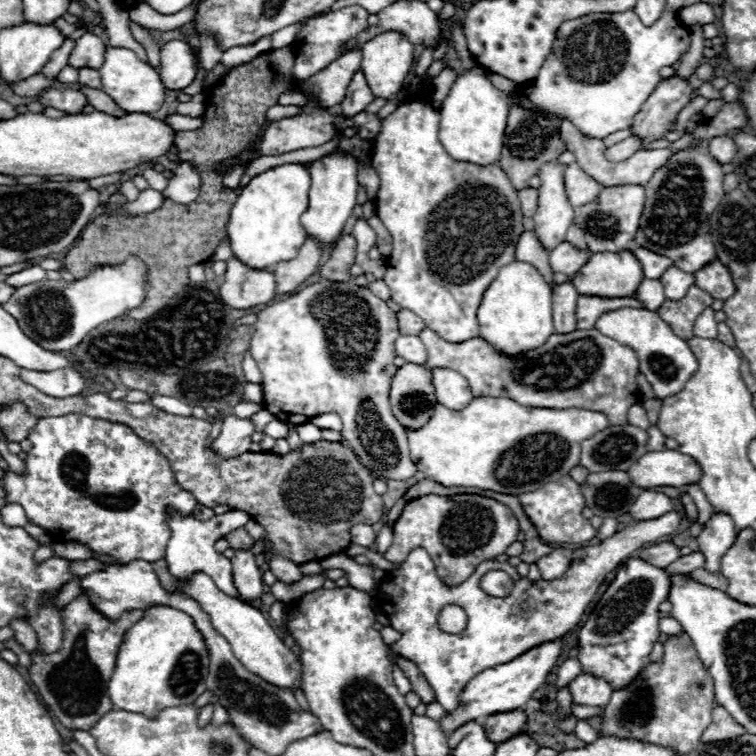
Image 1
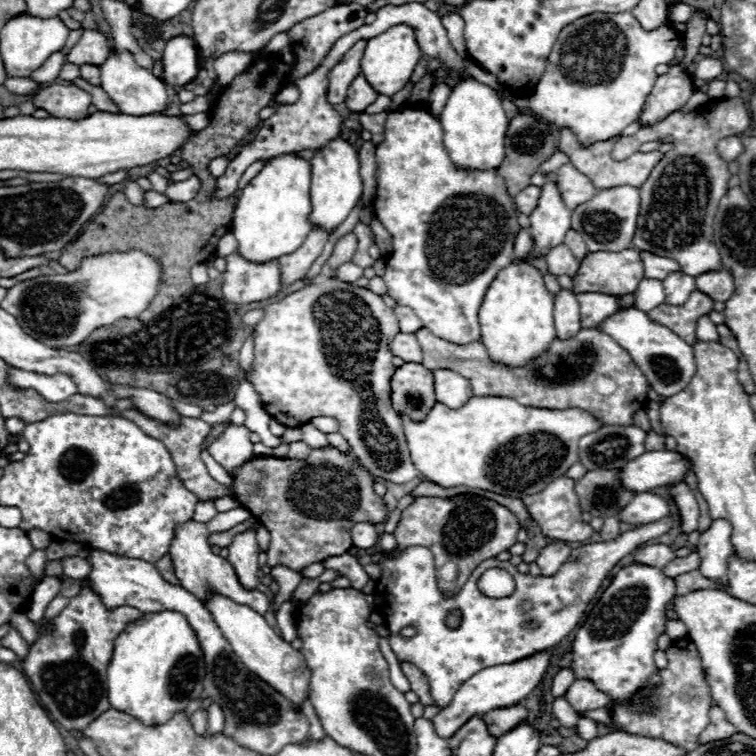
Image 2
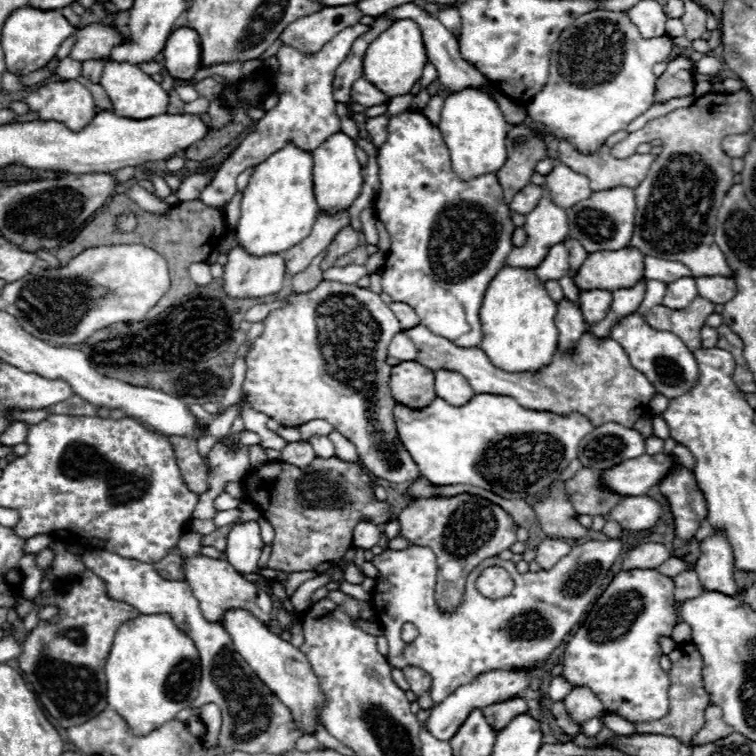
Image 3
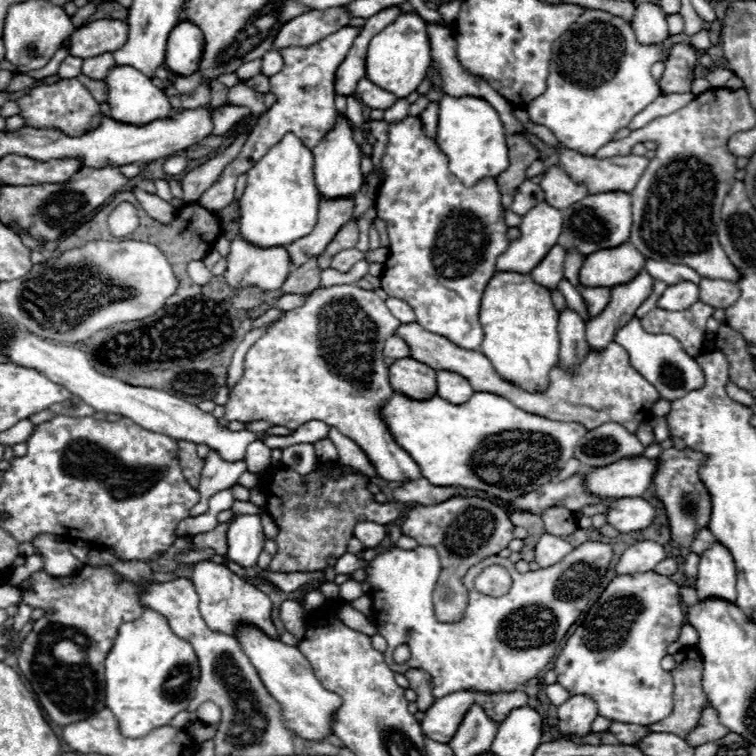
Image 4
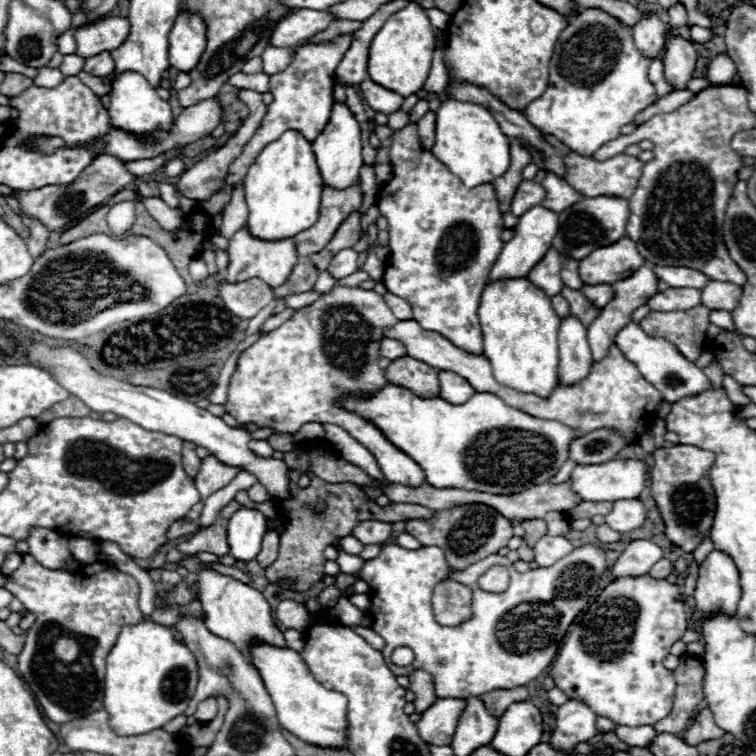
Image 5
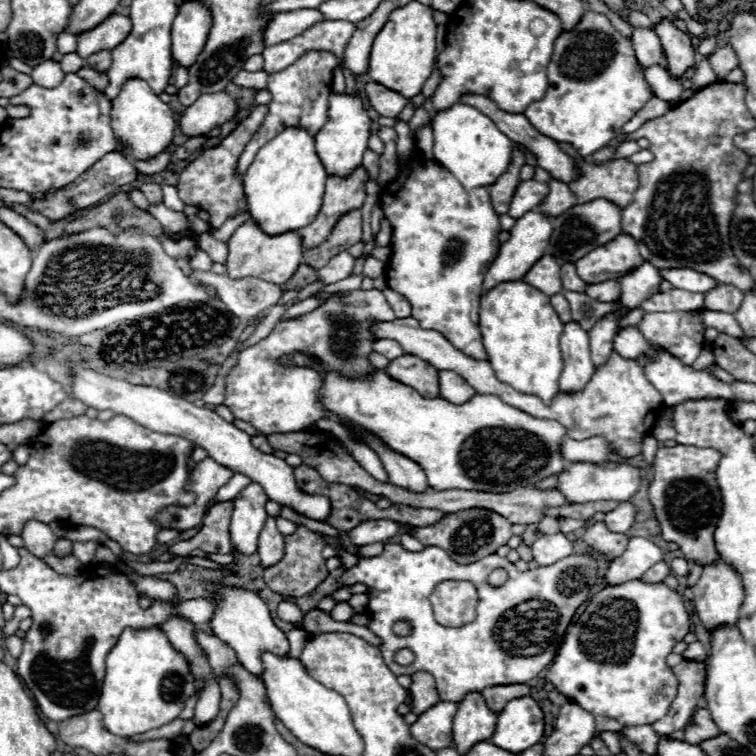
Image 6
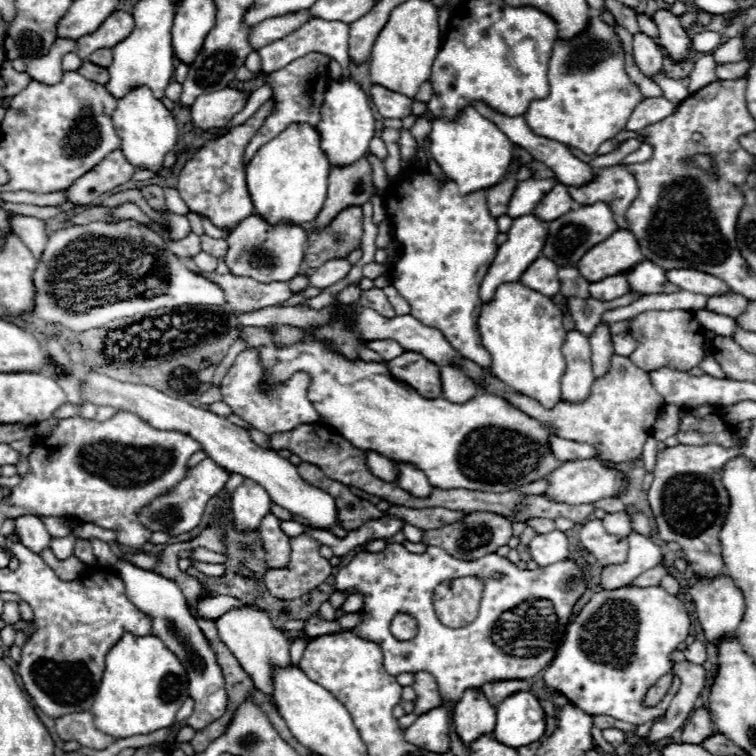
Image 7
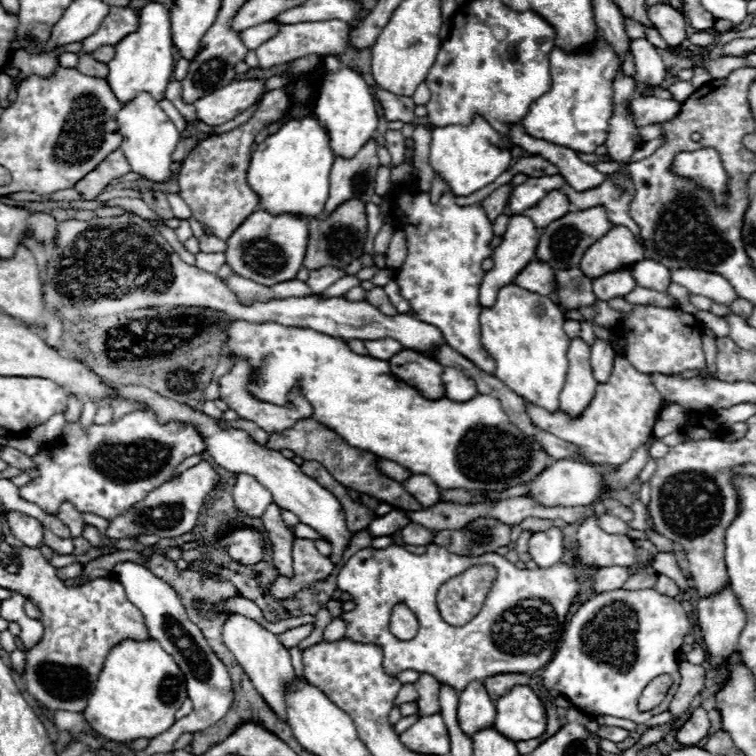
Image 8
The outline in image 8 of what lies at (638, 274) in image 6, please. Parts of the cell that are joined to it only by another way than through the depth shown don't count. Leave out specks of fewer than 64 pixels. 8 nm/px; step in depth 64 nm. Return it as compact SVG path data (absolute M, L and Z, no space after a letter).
M640 260L636 262L636 266L632 266L632 274L638 286L662 290L662 292L668 290L668 286L672 284L670 272L672 272L670 268L666 268L664 264L658 264L656 260Z

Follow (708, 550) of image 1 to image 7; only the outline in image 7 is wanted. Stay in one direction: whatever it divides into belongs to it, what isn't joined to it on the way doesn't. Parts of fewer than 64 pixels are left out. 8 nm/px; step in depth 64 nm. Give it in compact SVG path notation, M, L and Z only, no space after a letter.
M728 574L718 576L712 582L698 582L688 592L690 592L692 600L694 600L696 616L698 616L698 622L702 626L702 630L704 630L704 636L712 646L718 646L722 642L722 638L736 636L738 626L740 626L742 616L744 616L744 596L734 586L734 582L730 580Z

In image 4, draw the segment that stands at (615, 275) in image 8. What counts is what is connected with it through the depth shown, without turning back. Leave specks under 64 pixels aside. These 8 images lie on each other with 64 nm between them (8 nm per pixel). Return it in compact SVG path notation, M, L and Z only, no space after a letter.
M582 286L580 294L586 300L590 316L598 316L610 302L610 288L606 288L606 286L598 286L598 288L584 288Z

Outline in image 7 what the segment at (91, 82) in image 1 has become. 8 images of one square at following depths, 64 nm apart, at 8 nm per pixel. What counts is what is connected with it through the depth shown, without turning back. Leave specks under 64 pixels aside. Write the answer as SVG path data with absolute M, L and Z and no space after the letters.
M102 48L102 50L98 50L98 52L94 52L94 56L90 56L88 58L90 62L94 62L94 64L98 64L98 66L110 66L110 62L112 62L112 50L110 48Z

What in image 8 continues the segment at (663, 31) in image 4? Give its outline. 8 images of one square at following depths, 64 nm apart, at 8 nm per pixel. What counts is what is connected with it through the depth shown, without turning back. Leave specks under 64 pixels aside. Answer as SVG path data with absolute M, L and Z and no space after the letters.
M632 40L632 56L636 68L636 94L644 96L648 86L658 88L664 82L664 62L658 54L658 48L648 40Z

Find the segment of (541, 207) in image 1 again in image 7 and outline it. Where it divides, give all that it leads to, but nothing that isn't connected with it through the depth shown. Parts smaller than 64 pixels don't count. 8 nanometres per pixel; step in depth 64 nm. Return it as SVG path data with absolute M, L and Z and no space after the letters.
M526 214L526 216L518 218L518 220L512 220L512 226L508 230L508 240L502 246L498 246L498 252L496 252L496 256L492 260L492 266L488 268L488 274L484 276L484 280L480 284L480 300L482 302L490 302L500 284L516 282L524 274L524 270L540 256L542 246L546 242L546 234L548 232L546 232L544 224L532 214Z

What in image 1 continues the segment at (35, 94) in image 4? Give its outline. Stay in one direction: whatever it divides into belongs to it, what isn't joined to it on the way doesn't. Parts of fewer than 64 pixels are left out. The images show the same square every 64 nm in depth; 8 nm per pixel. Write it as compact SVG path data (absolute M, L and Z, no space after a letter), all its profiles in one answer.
M50 88L46 92L42 92L42 96L38 96L38 102L42 106L50 106L56 108L64 114L82 114L82 108L88 104L86 96L80 90L72 90L72 88Z

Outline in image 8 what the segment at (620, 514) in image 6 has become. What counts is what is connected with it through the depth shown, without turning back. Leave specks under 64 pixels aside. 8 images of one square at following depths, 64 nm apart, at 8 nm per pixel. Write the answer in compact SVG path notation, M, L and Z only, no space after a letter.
M610 514L598 516L598 526L608 534L626 534L626 530L628 530L626 522L622 522L622 520L618 520L616 516L610 516Z

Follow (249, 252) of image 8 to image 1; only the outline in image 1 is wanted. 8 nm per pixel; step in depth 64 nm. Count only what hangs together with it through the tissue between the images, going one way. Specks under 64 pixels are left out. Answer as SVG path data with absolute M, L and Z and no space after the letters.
M232 256L220 284L220 296L232 308L266 304L276 296L274 272L250 268Z

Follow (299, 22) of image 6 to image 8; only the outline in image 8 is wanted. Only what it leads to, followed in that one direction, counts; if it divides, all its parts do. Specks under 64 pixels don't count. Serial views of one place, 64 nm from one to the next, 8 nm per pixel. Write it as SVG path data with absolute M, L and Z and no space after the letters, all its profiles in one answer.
M264 22L258 26L246 28L246 30L242 30L242 42L246 44L246 48L256 50L262 42L266 42L270 36L274 36L278 32L278 28L280 28L280 24L274 24L274 22Z

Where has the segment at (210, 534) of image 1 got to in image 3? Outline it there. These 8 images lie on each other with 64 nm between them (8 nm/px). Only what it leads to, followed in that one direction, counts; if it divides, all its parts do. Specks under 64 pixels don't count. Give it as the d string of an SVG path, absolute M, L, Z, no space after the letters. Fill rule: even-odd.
M224 510L224 512L216 512L214 516L214 524L220 528L220 526L232 526L234 522L238 522L240 518L240 510ZM184 530L180 540L178 540L178 548L186 558L184 580L190 584L194 596L202 604L202 614L208 620L212 620L212 624L220 624L220 620L224 618L224 614L230 608L242 608L242 610L248 610L252 616L258 616L258 620L262 620L268 626L270 624L270 610L272 610L270 596L266 592L262 592L260 588L256 588L256 584L244 580L226 560L198 556L198 550L202 548L200 538L202 536L192 532L192 530Z

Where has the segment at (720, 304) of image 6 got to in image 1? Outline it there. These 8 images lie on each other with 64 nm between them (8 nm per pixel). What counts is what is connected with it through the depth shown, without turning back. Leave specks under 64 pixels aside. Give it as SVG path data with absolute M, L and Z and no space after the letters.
M720 260L698 270L694 274L694 278L696 278L696 286L702 288L704 292L708 292L714 300L728 300L736 290L728 268L724 264L720 264Z

